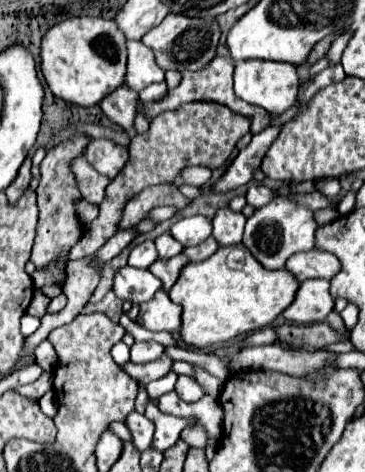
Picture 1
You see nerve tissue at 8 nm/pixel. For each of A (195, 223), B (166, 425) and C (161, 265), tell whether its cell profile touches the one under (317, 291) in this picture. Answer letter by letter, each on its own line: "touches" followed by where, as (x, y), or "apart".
A: apart
B: apart
C: apart

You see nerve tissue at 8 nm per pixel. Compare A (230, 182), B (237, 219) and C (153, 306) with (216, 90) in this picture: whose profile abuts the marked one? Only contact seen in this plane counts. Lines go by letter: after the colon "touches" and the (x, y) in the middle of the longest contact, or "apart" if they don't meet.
A: touches (262, 130)
B: apart
C: apart

